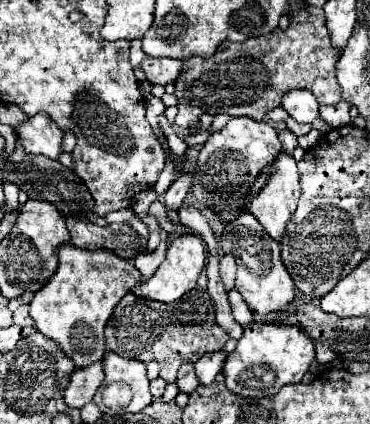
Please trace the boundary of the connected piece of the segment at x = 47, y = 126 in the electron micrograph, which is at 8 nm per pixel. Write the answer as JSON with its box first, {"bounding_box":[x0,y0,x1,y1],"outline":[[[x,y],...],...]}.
{"bounding_box":[16,112,64,160],"outline":[[[44,112],[28,118],[28,122],[22,124],[16,134],[30,154],[42,154],[56,160],[62,154],[64,132]]]}

